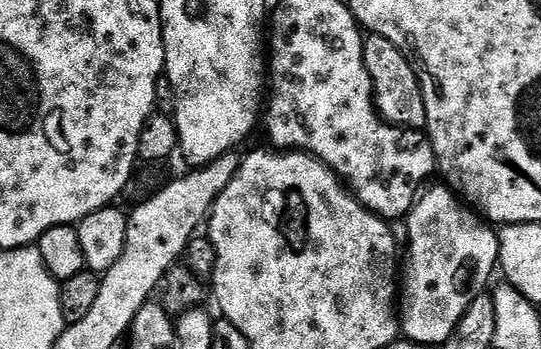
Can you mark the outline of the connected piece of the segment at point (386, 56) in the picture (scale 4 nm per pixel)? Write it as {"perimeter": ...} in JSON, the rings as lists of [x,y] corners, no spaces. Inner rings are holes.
{"perimeter":[[[372,33],[364,36],[363,61],[367,65],[367,73],[373,86],[373,103],[377,113],[394,127],[403,127],[411,131],[419,131],[427,121],[427,105],[423,101],[423,89],[419,85],[419,77],[415,69],[403,57],[403,53],[387,37],[379,37]]]}

